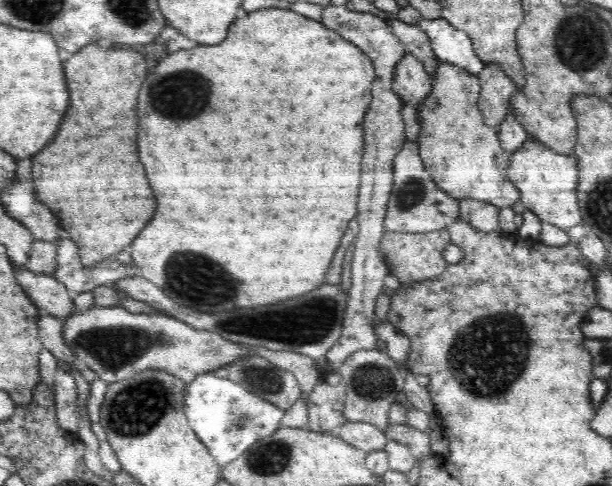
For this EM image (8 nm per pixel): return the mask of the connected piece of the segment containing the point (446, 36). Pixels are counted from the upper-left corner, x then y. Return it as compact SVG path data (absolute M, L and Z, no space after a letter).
M423 18L418 26L429 36L433 51L439 60L457 64L473 75L481 73L484 63L477 57L471 38L455 29L446 19Z

